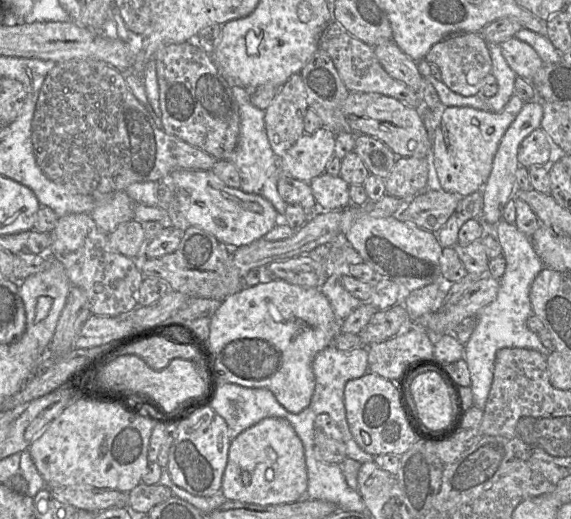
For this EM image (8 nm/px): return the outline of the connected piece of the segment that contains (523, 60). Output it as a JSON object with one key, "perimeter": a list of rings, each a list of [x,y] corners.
{"perimeter":[[[515,37],[509,38],[500,46],[502,55],[509,67],[517,76],[532,83],[533,77],[543,66],[536,51],[529,44]]]}

